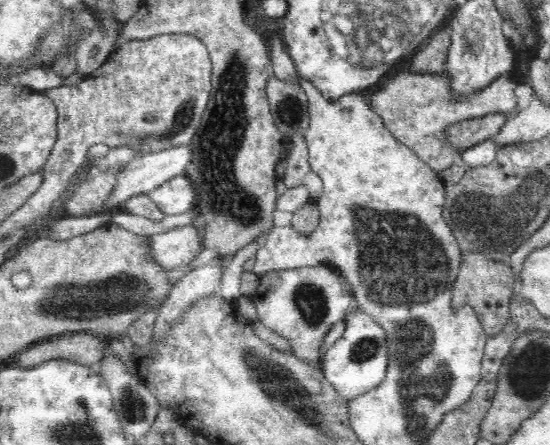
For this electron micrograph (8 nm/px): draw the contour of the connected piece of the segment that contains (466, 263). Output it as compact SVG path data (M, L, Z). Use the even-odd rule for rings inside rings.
M471 251L469 255L462 254L461 271L453 285L452 310L458 312L465 305L469 305L478 315L485 336L494 337L504 329L504 325L510 318L510 299L517 290L513 271L508 263L493 262L480 251Z

